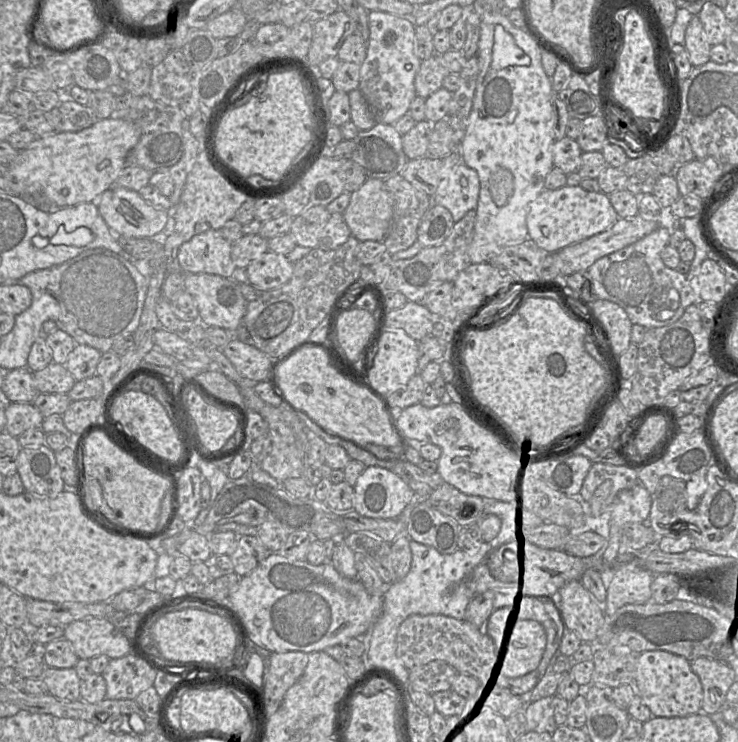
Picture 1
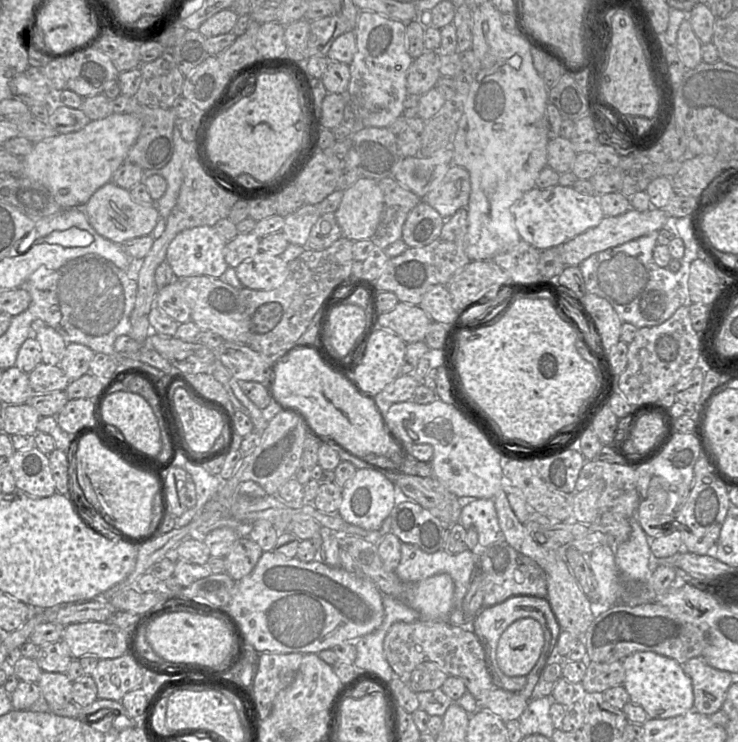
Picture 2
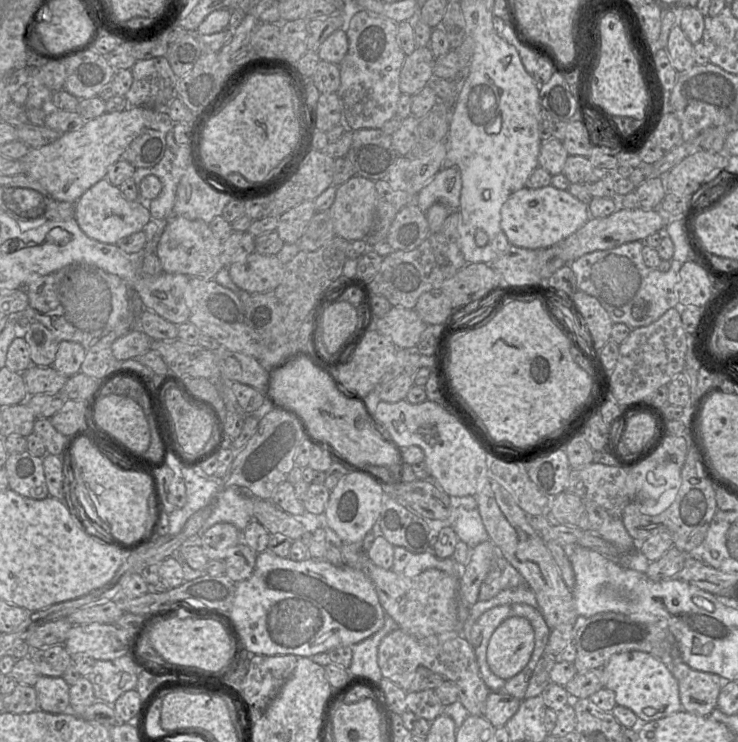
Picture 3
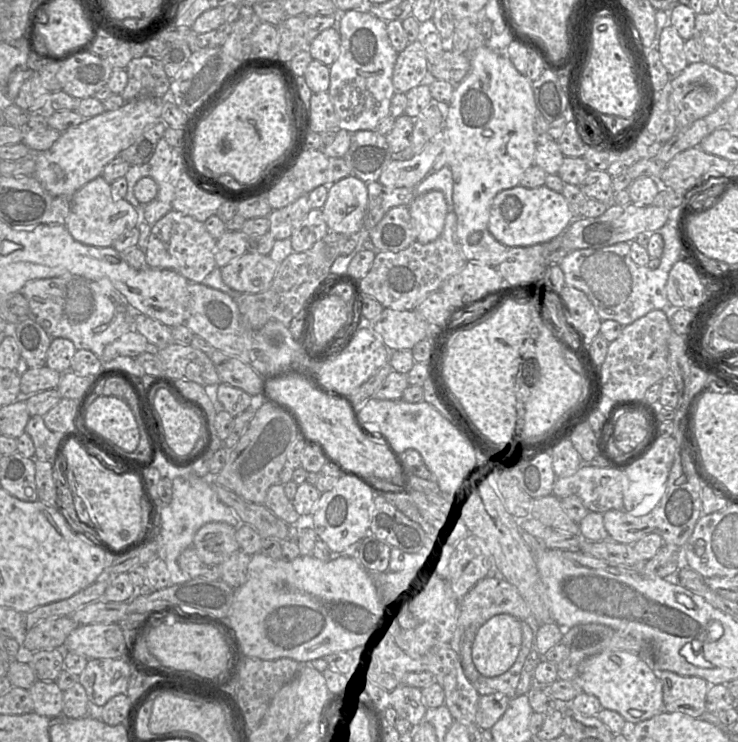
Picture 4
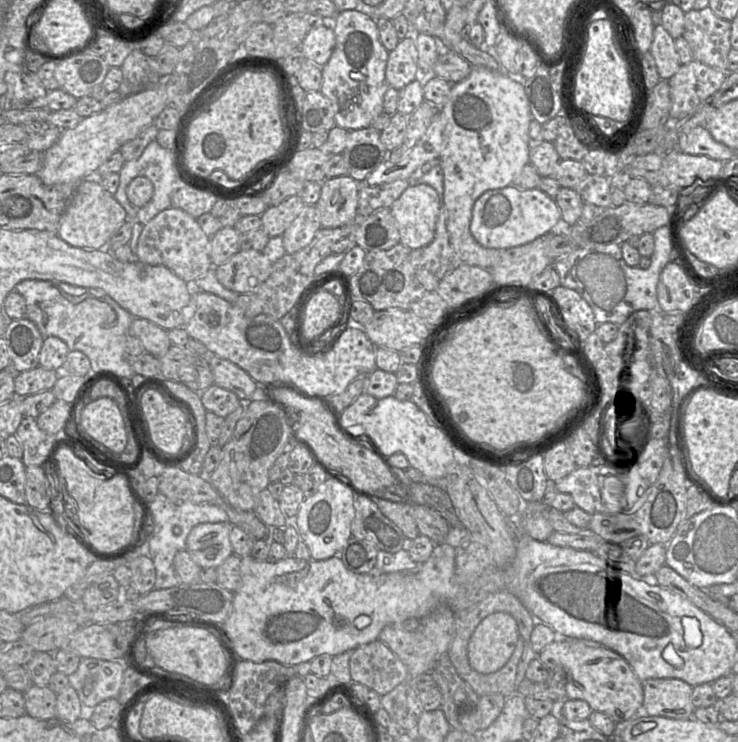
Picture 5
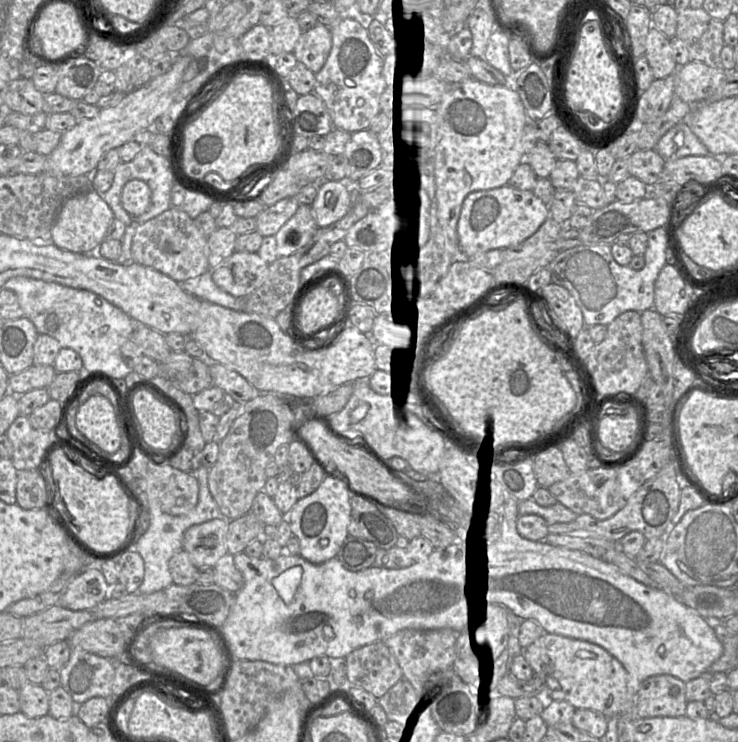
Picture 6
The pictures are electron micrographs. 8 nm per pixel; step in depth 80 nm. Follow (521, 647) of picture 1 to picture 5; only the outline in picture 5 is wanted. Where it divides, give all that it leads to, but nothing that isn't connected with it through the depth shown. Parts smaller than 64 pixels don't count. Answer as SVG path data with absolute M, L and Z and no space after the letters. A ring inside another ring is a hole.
M494 612L476 627L468 643L468 659L474 670L490 674L510 659L519 639L517 622L507 612Z

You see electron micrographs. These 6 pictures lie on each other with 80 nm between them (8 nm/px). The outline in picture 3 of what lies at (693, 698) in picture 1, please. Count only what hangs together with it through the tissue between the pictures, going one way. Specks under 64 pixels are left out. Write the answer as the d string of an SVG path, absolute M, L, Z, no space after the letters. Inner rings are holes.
M640 651L620 653L614 655L602 669L604 687L614 692L616 705L631 709L640 723L682 710L678 681L668 666L654 656Z

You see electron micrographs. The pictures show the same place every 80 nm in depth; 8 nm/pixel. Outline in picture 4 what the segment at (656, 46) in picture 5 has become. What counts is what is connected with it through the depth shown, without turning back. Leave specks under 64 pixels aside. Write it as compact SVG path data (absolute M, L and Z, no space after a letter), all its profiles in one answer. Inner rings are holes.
M673 26L663 28L658 45L661 62L671 76L677 76L688 65L684 40Z

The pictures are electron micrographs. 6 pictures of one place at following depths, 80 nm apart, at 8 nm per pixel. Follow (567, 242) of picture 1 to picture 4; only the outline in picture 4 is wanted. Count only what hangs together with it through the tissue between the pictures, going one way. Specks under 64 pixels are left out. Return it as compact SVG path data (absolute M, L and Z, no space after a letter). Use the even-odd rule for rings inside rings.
M545 185L532 189L516 186L499 192L493 199L488 230L505 246L527 247L560 236L573 220L573 213L561 193Z

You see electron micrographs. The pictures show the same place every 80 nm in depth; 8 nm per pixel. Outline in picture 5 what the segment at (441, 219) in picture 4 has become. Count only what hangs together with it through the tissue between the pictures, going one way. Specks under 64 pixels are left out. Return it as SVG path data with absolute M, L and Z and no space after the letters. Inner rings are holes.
M411 185L389 209L396 221L400 244L418 249L434 240L440 200L433 187Z

